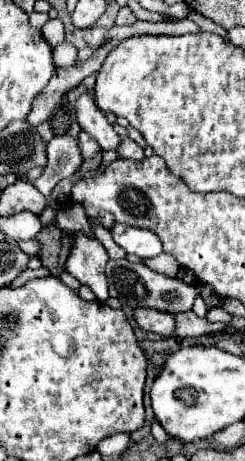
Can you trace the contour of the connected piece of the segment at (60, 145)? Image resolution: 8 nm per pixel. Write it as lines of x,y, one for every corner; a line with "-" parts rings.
71,135
53,137
47,145
47,155
49,155
49,163
43,169
41,177
37,177
33,183
45,197
51,195
51,191
61,179
73,175
77,167
83,163
77,137

